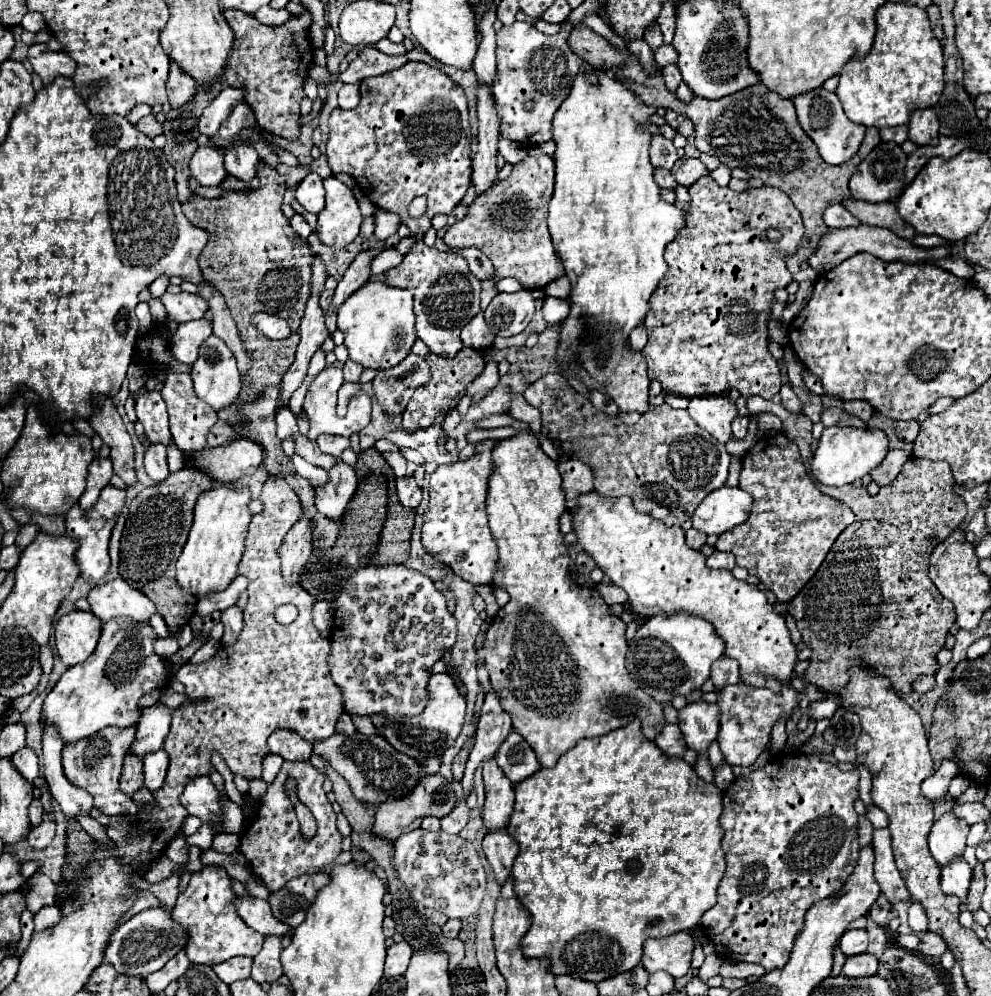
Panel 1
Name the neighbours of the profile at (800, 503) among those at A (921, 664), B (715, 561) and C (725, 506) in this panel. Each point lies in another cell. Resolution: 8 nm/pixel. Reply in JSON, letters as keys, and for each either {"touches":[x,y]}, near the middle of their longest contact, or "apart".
{"A":{"touches":[811,480]},"B":{"touches":[728,552]},"C":{"touches":[747,516]}}

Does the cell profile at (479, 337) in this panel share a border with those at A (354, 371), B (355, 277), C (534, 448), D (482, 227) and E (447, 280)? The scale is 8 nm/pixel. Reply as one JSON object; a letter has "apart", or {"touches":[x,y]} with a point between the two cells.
{"A":"apart","B":"apart","C":"apart","D":"apart","E":{"touches":[465,325]}}

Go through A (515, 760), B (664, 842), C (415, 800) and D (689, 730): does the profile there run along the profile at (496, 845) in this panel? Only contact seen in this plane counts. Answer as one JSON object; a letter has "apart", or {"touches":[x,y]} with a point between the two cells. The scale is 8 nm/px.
{"A":"apart","B":{"touches":[517,847]},"C":"apart","D":"apart"}

